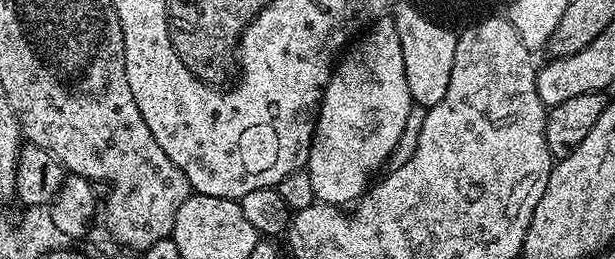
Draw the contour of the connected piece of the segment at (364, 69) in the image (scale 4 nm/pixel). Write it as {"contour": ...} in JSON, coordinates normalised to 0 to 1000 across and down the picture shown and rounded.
{"contour":[[[600,108],[590,139],[598,154],[598,236],[564,236],[559,216],[548,232],[514,444],[514,502],[507,525],[498,664],[504,676],[515,780],[530,792],[566,799],[598,741],[605,668],[616,672],[629,641],[631,602],[641,583],[647,537],[654,537],[660,459],[673,402],[660,320],[660,251],[654,243],[654,166],[647,166],[647,120],[611,127]]]}

